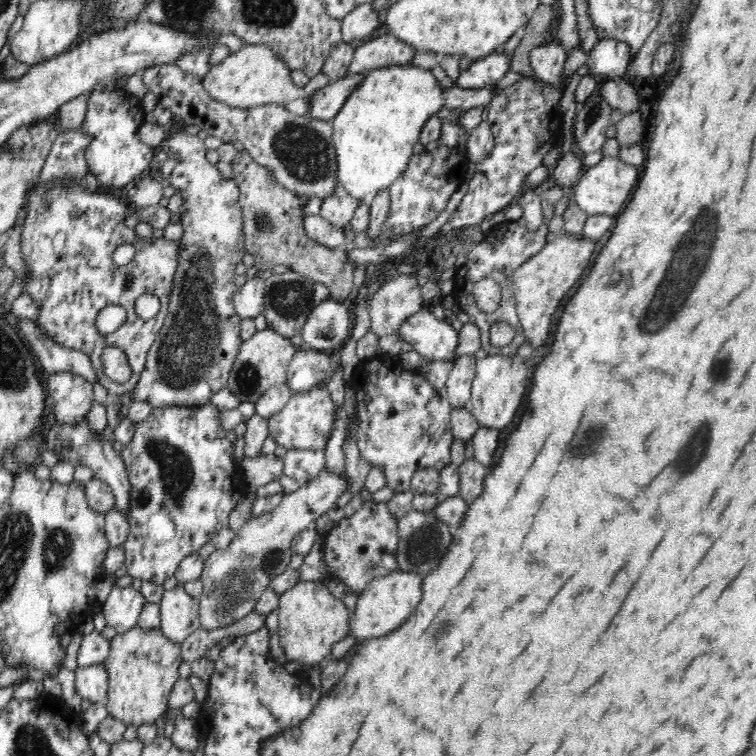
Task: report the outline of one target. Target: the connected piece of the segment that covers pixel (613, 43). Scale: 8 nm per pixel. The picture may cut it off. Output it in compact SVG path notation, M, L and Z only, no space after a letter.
M610 37L598 39L587 55L587 64L582 72L592 76L622 77L632 58L627 42Z

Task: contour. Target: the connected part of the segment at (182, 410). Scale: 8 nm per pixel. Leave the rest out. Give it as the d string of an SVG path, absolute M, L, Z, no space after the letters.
M210 402L202 405L201 407L181 407L181 406L163 406L153 407L146 420L135 424L134 438L128 446L120 452L121 459L124 461L127 468L128 478L131 484L130 487L130 500L127 510L127 521L129 522L128 538L125 540L124 552L126 560L124 564L127 569L127 574L133 578L141 578L147 584L161 585L166 579L172 578L176 572L177 566L182 562L184 557L189 554L196 553L206 542L211 542L212 538L222 528L228 525L228 516L234 510L236 503L239 500L238 486L240 486L241 474L236 462L233 461L232 452L234 442L228 438L228 433L221 425L220 410Z

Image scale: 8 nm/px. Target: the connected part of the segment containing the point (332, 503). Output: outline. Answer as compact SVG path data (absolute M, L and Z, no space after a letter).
M322 469L315 479L303 483L294 492L284 494L276 508L244 523L224 551L216 549L205 560L201 572L203 593L198 597L200 626L208 630L218 629L254 611L257 600L269 588L271 578L290 568L290 558L294 554L292 539L304 529L313 527L315 520L330 508L336 507L338 498L349 489L349 485L346 475Z

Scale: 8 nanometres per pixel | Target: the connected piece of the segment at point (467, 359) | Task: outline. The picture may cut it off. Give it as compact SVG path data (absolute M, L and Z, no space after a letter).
M464 354L452 361L453 365L445 386L447 398L453 408L465 408L470 405L471 388L478 357L478 355Z

